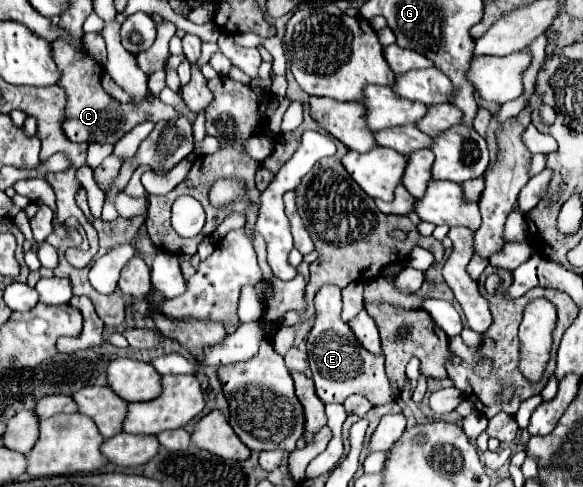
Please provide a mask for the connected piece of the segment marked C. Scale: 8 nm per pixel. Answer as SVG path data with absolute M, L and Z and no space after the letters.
M55 41L51 43L53 59L57 67L61 69L61 81L59 87L67 93L67 115L65 115L65 135L71 141L109 141L117 143L125 133L129 133L137 123L151 119L153 123L159 121L173 121L177 117L177 111L169 105L163 105L157 97L153 101L143 101L139 107L133 107L129 103L117 103L113 97L101 89L101 73L103 69L85 53L77 51L73 43L69 41Z

